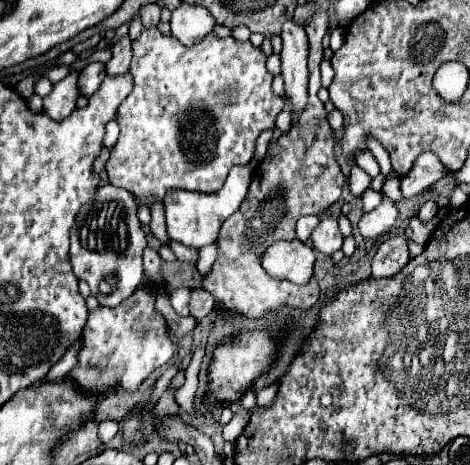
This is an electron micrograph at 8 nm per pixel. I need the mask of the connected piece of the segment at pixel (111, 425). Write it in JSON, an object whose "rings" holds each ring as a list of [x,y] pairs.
{"rings":[[[104,420],[98,424],[98,438],[102,444],[110,442],[114,436],[118,434],[118,422],[112,422],[112,420]]]}

